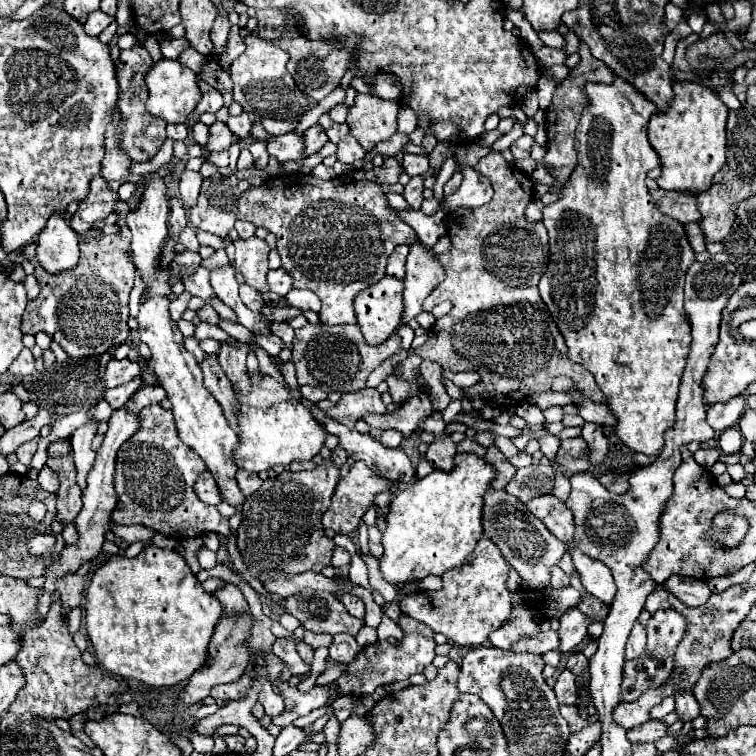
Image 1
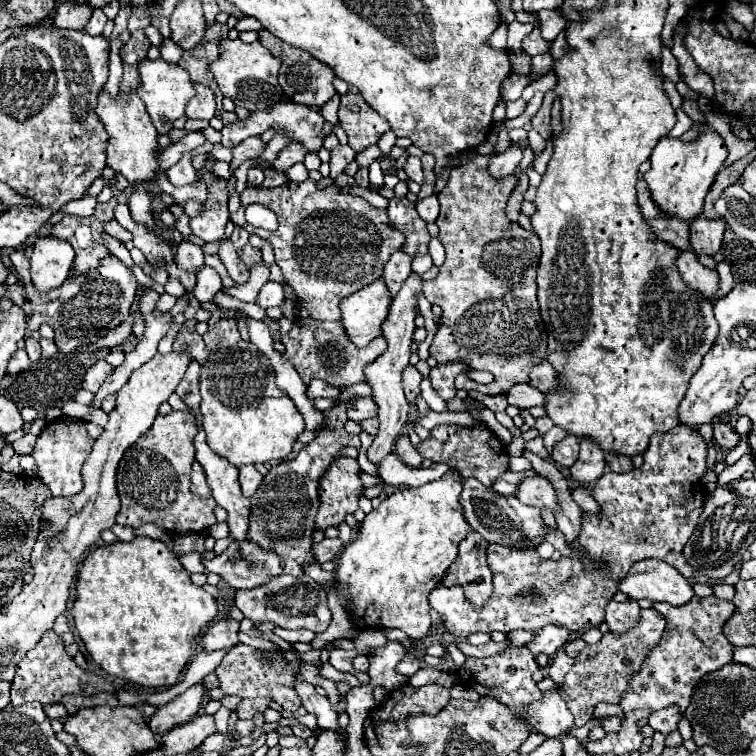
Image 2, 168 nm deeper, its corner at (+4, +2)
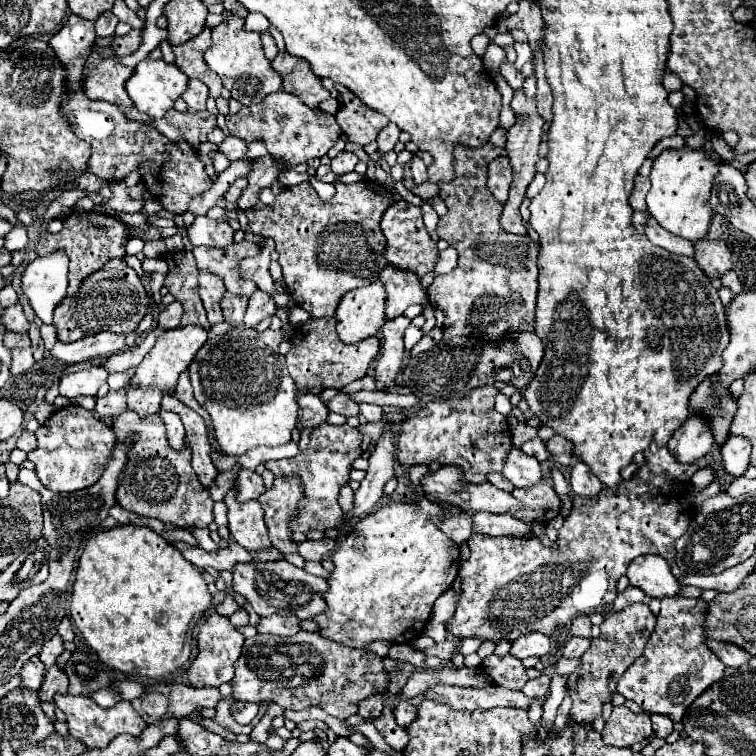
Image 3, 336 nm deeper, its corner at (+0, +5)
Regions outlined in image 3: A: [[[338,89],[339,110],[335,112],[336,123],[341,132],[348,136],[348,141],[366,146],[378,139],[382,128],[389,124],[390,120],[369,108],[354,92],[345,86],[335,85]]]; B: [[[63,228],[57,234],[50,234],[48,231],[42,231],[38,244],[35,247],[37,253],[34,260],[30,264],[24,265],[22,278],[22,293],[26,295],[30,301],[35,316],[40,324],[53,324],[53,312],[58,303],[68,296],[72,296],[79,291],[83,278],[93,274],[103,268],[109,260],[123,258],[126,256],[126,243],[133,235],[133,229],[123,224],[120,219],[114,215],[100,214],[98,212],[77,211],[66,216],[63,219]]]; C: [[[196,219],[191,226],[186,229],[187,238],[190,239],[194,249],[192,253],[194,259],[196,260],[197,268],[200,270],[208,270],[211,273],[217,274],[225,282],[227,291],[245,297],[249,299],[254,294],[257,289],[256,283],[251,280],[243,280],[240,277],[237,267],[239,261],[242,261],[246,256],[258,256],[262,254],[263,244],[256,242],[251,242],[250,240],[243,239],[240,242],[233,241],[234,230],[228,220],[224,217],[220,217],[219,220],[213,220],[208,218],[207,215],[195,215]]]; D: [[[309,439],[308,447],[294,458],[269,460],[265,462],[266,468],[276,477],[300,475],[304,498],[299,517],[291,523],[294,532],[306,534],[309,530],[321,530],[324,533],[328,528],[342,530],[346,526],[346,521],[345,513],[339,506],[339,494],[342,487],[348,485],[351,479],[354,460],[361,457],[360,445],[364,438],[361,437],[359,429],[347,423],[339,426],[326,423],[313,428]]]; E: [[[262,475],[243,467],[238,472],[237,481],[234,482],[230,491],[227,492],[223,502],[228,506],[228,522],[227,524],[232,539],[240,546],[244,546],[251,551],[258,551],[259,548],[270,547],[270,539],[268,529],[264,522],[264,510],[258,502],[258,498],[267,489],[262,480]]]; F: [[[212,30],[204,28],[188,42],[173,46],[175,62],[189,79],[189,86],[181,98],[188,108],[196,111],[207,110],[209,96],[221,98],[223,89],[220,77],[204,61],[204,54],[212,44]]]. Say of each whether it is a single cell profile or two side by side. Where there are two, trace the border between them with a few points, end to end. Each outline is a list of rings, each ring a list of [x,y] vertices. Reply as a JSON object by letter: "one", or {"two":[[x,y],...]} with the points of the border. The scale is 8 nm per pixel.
{"A":"one","B":{"two":[[36,255],[43,255],[58,248],[66,254],[68,259],[66,274],[67,294]]},"C":{"two":[[232,241],[221,247],[203,245],[195,247]]},"D":"one","E":{"two":[[237,481],[236,496],[241,501],[256,499]]},"F":{"two":[[189,79],[199,79],[208,88],[209,95]]}}

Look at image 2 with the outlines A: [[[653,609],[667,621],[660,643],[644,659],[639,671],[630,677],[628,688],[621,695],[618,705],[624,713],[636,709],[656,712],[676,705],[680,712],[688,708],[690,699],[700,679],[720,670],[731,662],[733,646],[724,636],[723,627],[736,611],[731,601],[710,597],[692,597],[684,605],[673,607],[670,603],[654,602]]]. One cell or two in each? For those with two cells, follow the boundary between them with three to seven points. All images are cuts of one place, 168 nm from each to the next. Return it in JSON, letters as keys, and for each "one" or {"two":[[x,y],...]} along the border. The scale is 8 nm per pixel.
{"A":"one"}

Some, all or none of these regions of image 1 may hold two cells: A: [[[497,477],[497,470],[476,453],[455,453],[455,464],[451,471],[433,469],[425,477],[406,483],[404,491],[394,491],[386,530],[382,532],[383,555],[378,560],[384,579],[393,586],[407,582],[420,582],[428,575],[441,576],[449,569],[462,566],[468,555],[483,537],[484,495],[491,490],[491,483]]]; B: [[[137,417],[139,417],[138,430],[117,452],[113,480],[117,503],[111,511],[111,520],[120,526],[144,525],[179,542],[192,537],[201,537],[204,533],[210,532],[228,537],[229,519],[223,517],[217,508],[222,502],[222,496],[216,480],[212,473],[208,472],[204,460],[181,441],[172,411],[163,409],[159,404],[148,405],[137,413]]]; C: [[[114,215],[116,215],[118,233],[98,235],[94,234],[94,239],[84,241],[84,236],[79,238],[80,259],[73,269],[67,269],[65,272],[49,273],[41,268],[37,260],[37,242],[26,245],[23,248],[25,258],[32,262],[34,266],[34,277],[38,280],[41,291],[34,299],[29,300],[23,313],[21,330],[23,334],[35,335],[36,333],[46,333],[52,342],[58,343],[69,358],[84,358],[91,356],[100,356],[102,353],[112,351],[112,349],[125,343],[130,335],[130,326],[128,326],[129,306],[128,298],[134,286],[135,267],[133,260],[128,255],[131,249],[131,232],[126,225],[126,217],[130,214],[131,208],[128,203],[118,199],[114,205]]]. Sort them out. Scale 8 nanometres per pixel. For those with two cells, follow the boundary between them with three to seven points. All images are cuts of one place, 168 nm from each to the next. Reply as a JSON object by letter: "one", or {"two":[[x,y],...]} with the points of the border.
{"A":"one","B":{"two":[[206,470],[196,478],[193,491],[204,503],[216,506]]},"C":"one"}

